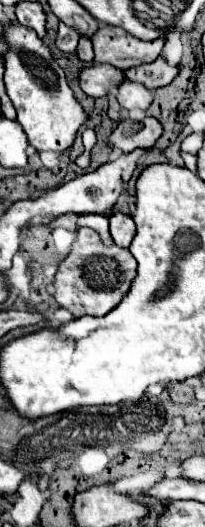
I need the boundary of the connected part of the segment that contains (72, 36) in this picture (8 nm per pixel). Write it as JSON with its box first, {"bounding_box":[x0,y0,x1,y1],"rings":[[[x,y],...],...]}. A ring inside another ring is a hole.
{"bounding_box":[55,22,79,52],"rings":[[[63,22],[59,24],[59,30],[57,30],[57,36],[55,36],[55,46],[63,52],[75,52],[77,48],[77,42],[79,42],[79,34],[71,28],[67,28]]]}

